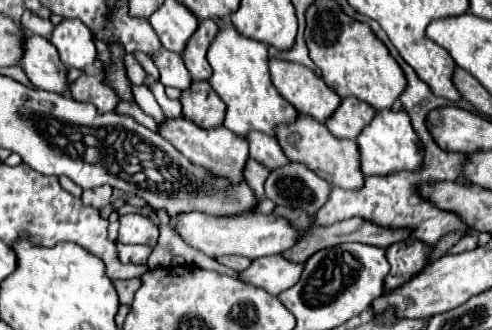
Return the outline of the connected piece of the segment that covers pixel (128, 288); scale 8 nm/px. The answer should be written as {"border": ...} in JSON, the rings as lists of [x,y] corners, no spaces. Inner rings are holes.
{"border":[[[132,278],[132,280],[116,280],[114,284],[116,284],[116,290],[118,290],[120,302],[122,302],[122,304],[132,304],[136,290],[142,286],[142,280],[140,280],[140,278]]]}

